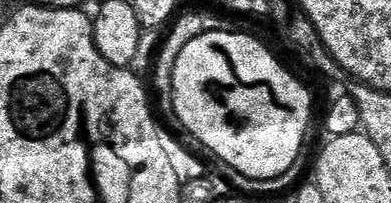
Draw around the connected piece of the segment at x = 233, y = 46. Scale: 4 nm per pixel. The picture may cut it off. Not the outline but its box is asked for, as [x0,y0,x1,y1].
[173,30,313,180]

